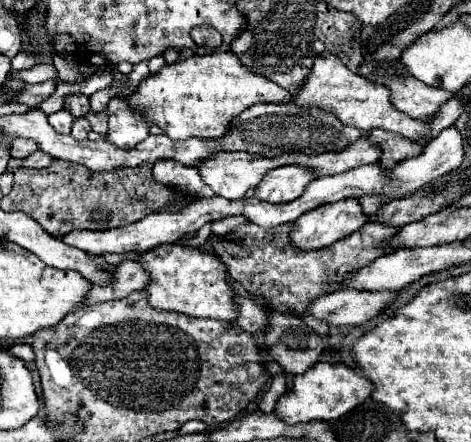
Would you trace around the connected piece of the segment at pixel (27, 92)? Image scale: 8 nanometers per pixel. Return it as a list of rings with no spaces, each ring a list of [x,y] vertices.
[[[45,81],[45,83],[37,83],[37,85],[23,85],[23,91],[19,95],[11,95],[11,103],[21,103],[21,105],[29,105],[29,107],[37,107],[43,99],[47,99],[53,91],[55,91],[55,81]]]

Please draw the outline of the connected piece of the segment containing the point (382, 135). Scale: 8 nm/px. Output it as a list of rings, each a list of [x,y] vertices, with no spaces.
[[[373,129],[369,135],[373,143],[389,143],[389,145],[383,145],[383,155],[379,159],[379,165],[383,165],[383,171],[391,171],[395,165],[399,165],[399,161],[421,155],[421,149],[423,149],[421,145],[411,143],[409,139],[403,139],[401,135],[387,133],[381,129]]]

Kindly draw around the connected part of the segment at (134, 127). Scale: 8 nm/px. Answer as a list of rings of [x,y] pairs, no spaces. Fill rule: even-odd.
[[[111,99],[107,105],[109,133],[107,141],[119,149],[133,149],[149,137],[149,125],[141,115],[135,115],[123,99]]]

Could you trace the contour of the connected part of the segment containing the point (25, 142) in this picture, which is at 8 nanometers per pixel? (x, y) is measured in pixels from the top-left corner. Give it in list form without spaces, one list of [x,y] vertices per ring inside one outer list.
[[[17,137],[17,139],[13,139],[13,143],[11,143],[11,155],[13,155],[13,157],[19,157],[19,159],[31,155],[35,149],[39,149],[39,147],[37,147],[31,139],[21,139],[21,137]]]

